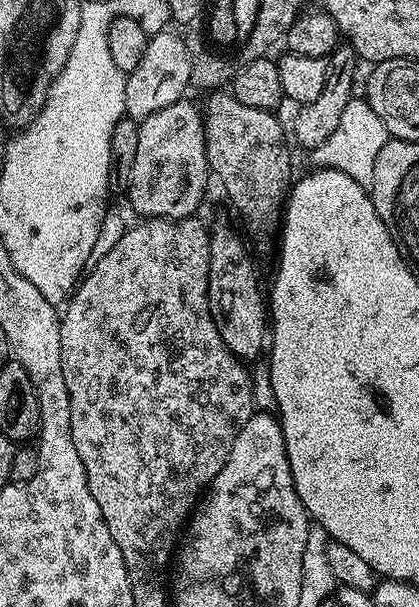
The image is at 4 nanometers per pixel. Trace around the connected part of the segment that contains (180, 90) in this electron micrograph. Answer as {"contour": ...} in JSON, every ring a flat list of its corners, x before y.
{"contour":[[158,29,148,39,139,66,124,79,123,110,130,118,140,120,159,112,159,108,167,108,167,104,180,102,186,97,185,89,190,89,194,63,191,51,184,37,165,29]]}

